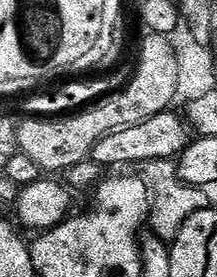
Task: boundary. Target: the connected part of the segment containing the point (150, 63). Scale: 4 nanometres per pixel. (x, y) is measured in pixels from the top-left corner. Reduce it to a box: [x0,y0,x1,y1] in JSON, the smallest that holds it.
[18,34,178,173]

